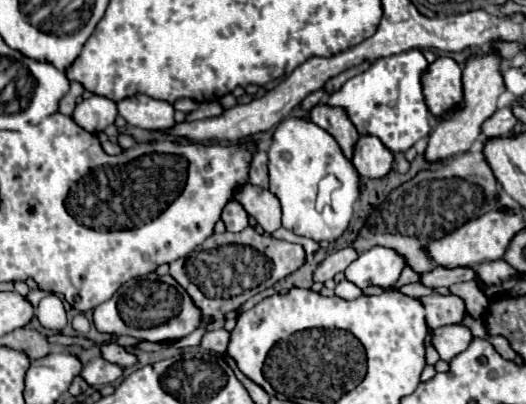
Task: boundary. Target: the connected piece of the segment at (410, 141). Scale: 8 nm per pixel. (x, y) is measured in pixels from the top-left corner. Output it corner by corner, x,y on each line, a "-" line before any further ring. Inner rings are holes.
419,49
377,59
365,73
355,75
339,91
329,95
325,103
345,107
359,135
379,137
381,143
393,153
407,151
431,131
427,119
429,111
421,93
421,75
427,69
427,65
429,63

